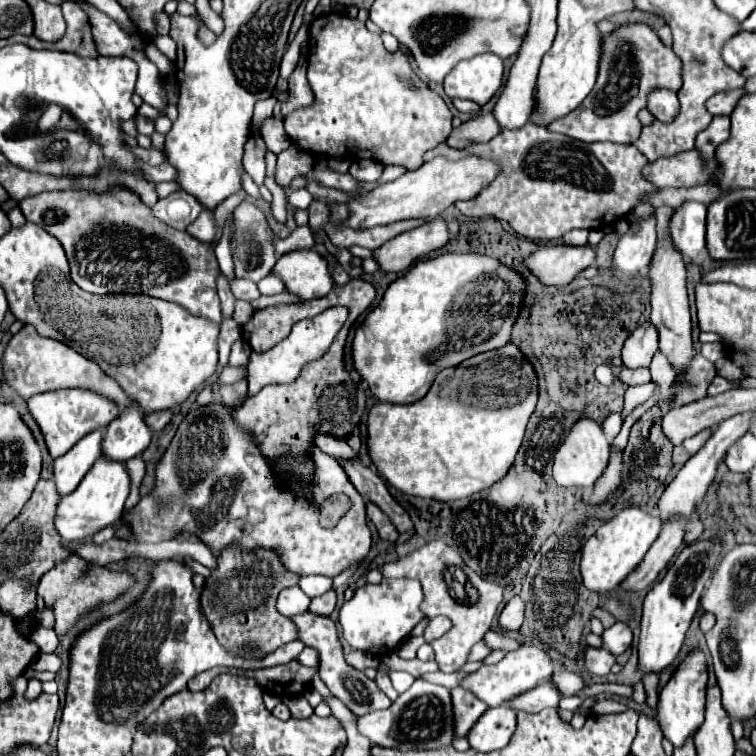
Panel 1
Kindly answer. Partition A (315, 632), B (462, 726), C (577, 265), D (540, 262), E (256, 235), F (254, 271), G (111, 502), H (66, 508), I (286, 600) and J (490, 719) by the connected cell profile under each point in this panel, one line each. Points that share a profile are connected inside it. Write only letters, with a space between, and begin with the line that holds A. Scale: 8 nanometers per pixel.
A
B
C D
E F
G H
I
J

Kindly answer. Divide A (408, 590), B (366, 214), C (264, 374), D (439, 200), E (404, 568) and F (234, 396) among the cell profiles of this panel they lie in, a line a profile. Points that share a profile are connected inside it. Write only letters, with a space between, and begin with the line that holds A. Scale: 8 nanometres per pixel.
A
B D
C
E
F

